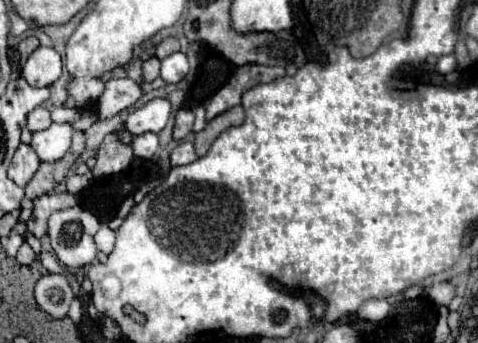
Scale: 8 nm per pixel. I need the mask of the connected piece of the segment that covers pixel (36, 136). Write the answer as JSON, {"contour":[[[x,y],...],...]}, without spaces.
{"contour":[[[53,123],[49,129],[33,133],[31,147],[35,149],[35,153],[41,161],[47,161],[47,163],[59,161],[69,151],[71,133],[73,133],[71,125]]]}

